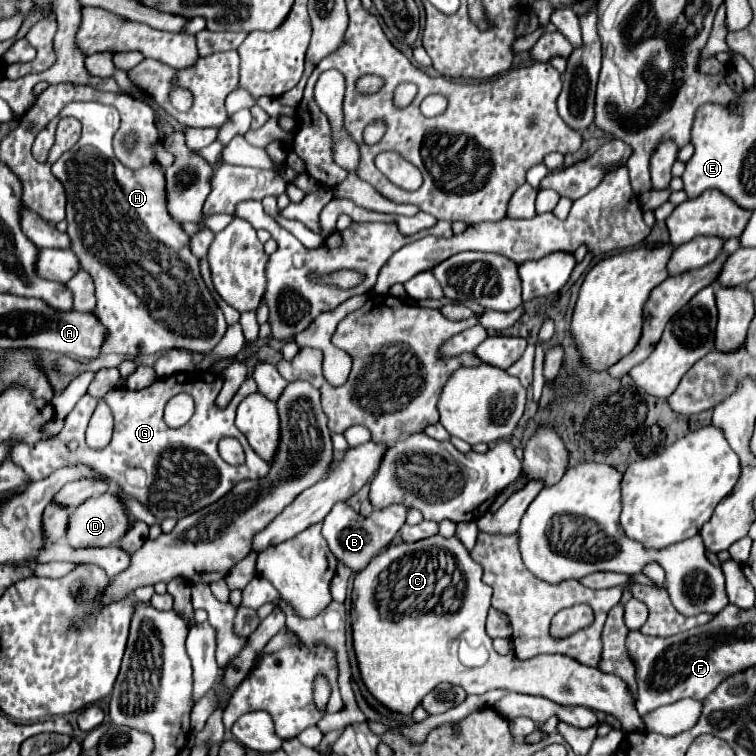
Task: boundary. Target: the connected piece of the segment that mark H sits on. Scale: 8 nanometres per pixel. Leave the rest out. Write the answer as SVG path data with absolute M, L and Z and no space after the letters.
M74 102L61 111L60 117L76 117L82 123L82 137L72 149L60 155L52 165L52 173L64 183L68 197L66 233L70 237L70 249L94 279L96 315L110 331L102 353L162 355L170 349L210 353L224 337L228 325L200 277L198 259L188 247L190 237L168 215L162 167L150 165L140 171L130 171L114 157L112 137L118 129L118 111L114 107L96 102Z

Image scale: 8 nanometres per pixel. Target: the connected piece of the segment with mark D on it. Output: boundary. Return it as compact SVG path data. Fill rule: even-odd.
M106 493L78 505L68 519L66 541L74 549L108 547L116 543L128 527L128 517L120 499Z

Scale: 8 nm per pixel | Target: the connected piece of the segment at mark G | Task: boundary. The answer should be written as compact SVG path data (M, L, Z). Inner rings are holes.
M186 371L176 373L174 377L158 379L150 387L140 391L130 391L126 387L112 389L104 401L112 409L114 415L114 435L112 441L104 449L90 449L84 441L84 433L88 421L96 409L96 399L84 395L72 413L66 417L64 429L54 437L54 441L40 441L36 445L16 445L12 451L12 459L22 465L26 475L32 481L48 477L52 471L68 465L68 463L88 463L114 483L118 483L128 495L138 499L154 517L162 521L166 517L182 519L198 509L208 507L210 503L222 499L238 481L244 479L262 479L270 471L268 463L262 461L254 449L248 445L246 437L234 425L236 407L244 397L258 391L256 381L248 377L236 397L230 401L226 409L218 409L214 405L216 395L222 389L222 377L210 371ZM178 393L190 393L196 401L194 417L180 429L170 429L164 419L164 405ZM224 437L236 437L246 453L246 461L238 467L228 465L218 453L218 441ZM76 439L80 445L76 451L66 449L66 441Z

